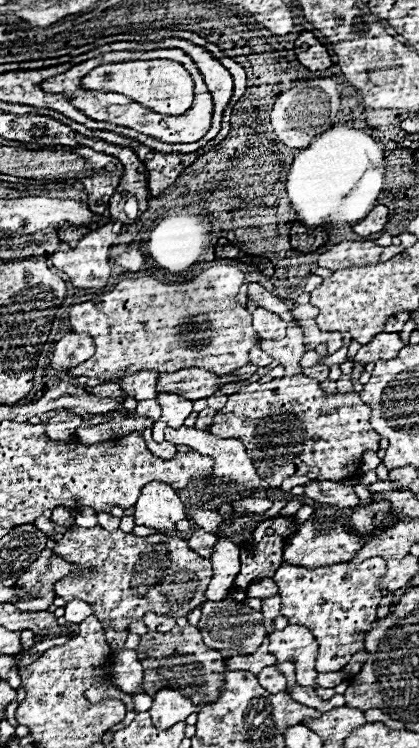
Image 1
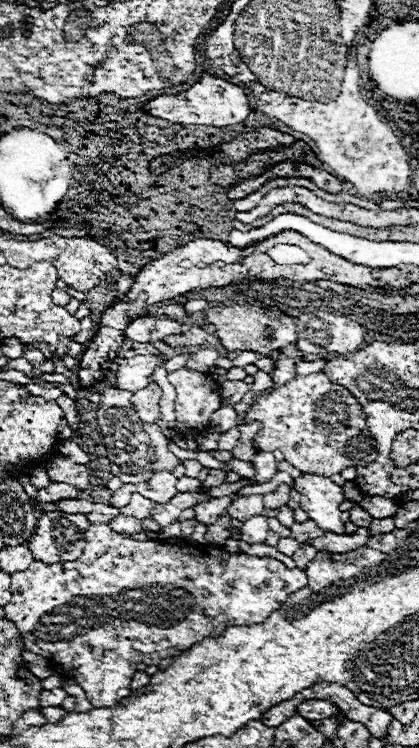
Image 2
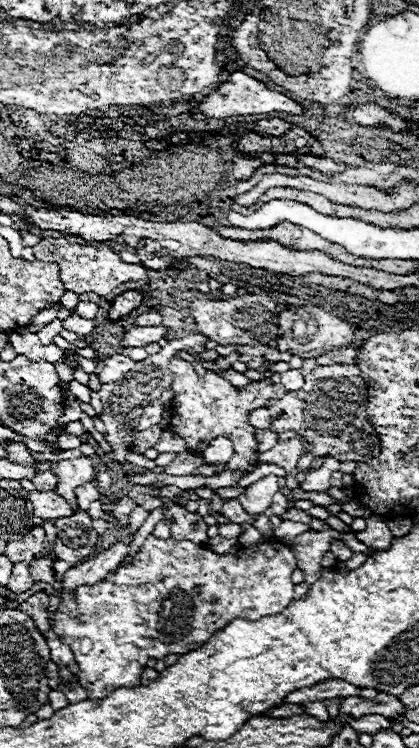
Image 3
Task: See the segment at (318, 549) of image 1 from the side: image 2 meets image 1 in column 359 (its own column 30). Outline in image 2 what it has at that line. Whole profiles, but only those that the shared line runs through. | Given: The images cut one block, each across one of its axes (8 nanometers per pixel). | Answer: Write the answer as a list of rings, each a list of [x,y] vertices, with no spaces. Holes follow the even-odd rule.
[[[56,510],[42,512],[36,532],[28,540],[34,560],[44,560],[44,564],[76,560],[82,554],[82,528],[78,524],[88,524],[88,518]]]

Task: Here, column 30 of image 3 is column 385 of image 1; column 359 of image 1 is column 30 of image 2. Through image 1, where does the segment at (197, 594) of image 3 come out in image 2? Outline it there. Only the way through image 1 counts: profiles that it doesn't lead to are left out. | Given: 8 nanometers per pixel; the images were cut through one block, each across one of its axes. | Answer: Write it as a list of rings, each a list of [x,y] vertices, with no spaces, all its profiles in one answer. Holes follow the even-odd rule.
[[[90,524],[84,530],[84,552],[78,560],[74,562],[58,562],[58,564],[42,564],[42,562],[32,562],[24,572],[14,572],[10,574],[10,594],[12,600],[4,606],[4,618],[12,620],[12,624],[18,626],[18,632],[22,636],[24,642],[24,650],[30,650],[42,658],[46,658],[50,662],[52,668],[56,668],[58,672],[64,672],[68,678],[74,678],[86,692],[86,698],[92,706],[100,708],[110,708],[112,704],[118,704],[120,700],[130,696],[130,680],[136,672],[136,664],[148,664],[148,666],[156,666],[162,658],[168,656],[178,656],[180,652],[192,648],[194,644],[202,642],[204,638],[216,638],[222,636],[226,632],[226,628],[230,626],[250,626],[250,624],[260,624],[264,622],[274,610],[278,610],[282,606],[282,602],[296,590],[304,588],[307,582],[307,576],[304,570],[300,568],[286,568],[282,562],[274,560],[274,558],[260,558],[260,556],[248,556],[248,554],[240,554],[240,552],[226,552],[222,548],[204,548],[198,550],[190,544],[168,544],[168,542],[160,542],[160,540],[132,540],[132,538],[124,538],[120,534],[116,534],[114,530],[110,530],[108,524]]]

